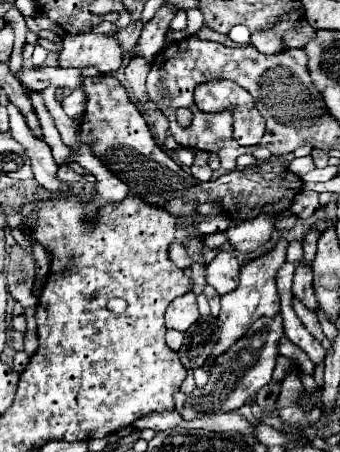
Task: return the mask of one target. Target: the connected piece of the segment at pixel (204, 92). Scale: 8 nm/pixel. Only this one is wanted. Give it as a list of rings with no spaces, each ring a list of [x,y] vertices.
[[[227,79],[201,83],[194,91],[197,107],[205,113],[235,111],[235,141],[257,145],[265,135],[265,119],[255,107],[253,97],[243,87]]]

